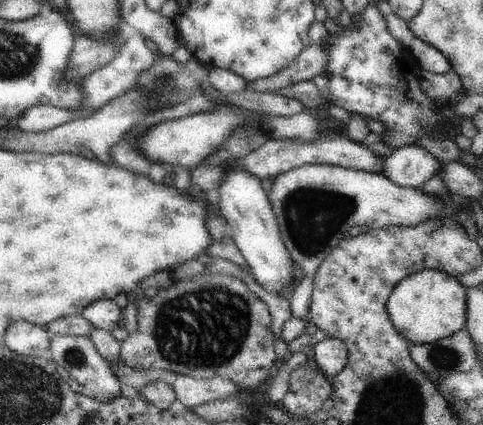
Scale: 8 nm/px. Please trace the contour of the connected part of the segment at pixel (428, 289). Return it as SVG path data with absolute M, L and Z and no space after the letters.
M426 270L405 277L390 294L387 303L396 331L412 344L428 344L446 339L465 326L467 288L459 280L438 270Z

